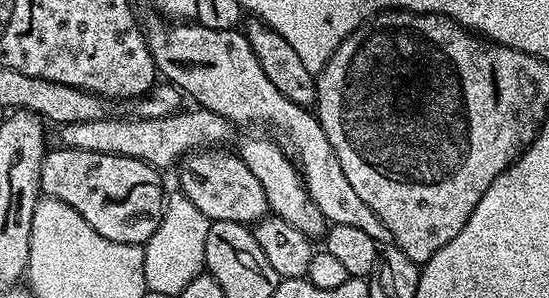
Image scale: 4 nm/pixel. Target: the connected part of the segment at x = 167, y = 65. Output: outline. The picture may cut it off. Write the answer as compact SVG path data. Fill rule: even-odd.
M154 19L145 24L145 35L151 57L155 63L156 73L166 83L175 85L190 99L192 96L198 107L208 108L211 112L221 114L236 125L247 124L250 120L255 124L272 124L275 127L276 134L274 133L274 135L277 137L278 143L282 144L283 151L298 163L307 193L313 202L317 202L317 208L321 210L328 225L340 224L365 230L365 234L369 234L369 238L373 238L377 242L391 240L385 222L381 222L381 218L377 218L377 214L373 214L373 210L369 210L369 206L365 206L364 200L354 192L349 178L345 178L345 170L341 170L341 162L337 162L337 154L333 150L333 146L329 146L329 138L325 138L325 130L319 124L318 115L314 111L290 101L284 94L281 94L281 91L277 90L277 87L273 86L272 82L269 82L268 75L262 70L261 64L253 52L253 47L242 31L233 28L209 30L197 22L175 22L168 26L162 19Z

